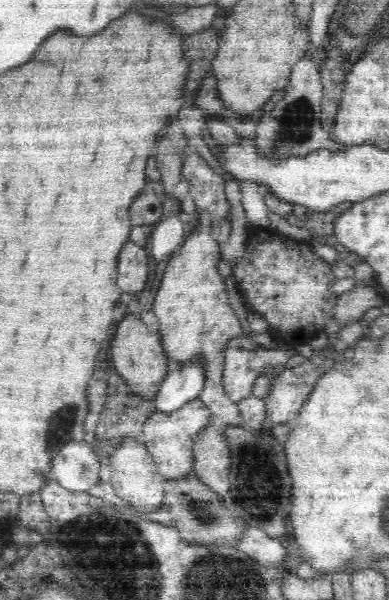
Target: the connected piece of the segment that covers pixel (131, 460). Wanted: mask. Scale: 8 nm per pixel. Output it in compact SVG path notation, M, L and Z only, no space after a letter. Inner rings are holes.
M138 437L124 438L114 447L109 455L109 470L108 483L115 490L115 494L125 500L131 511L142 514L160 510L165 495L163 484L167 479L158 472L156 461Z

